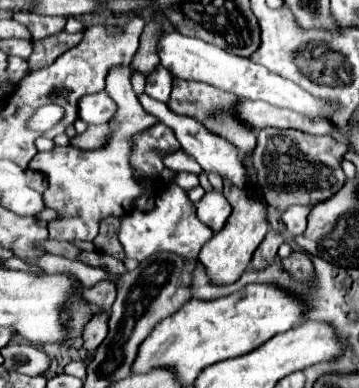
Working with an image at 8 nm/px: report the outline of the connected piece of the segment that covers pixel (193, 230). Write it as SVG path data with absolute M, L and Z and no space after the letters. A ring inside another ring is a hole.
M166 184L156 194L154 210L150 210L150 212L132 210L130 214L126 214L122 218L120 244L124 246L126 256L134 258L138 262L146 260L148 256L152 256L156 252L172 252L180 258L196 260L202 244L206 244L206 240L210 240L212 234L214 232L196 218L194 204L186 196L186 192L176 184Z

